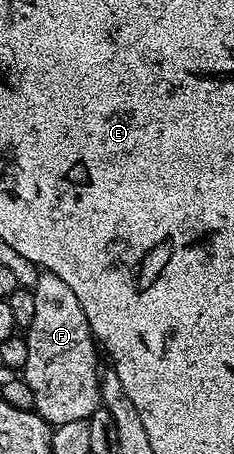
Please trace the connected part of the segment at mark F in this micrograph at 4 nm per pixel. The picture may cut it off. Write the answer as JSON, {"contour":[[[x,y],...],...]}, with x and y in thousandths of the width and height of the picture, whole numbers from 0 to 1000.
{"contour":[[[214,601],[171,604],[171,615],[141,623],[141,639],[150,645],[145,670],[154,672],[154,687],[141,696],[141,711],[128,720],[111,722],[107,744],[124,760],[124,789],[107,795],[90,830],[124,848],[124,857],[141,857],[141,883],[150,885],[145,907],[171,914],[175,921],[222,936],[248,936],[278,927],[346,927],[350,923],[385,925],[397,907],[432,894],[423,877],[423,828],[432,824],[432,806],[423,808],[423,782],[432,791],[432,773],[415,762],[406,742],[389,733],[389,718],[363,698],[363,681],[346,681],[346,663],[329,663],[329,652],[312,648],[312,637],[295,637],[295,628],[278,628],[278,619],[261,619],[261,610]]]}

